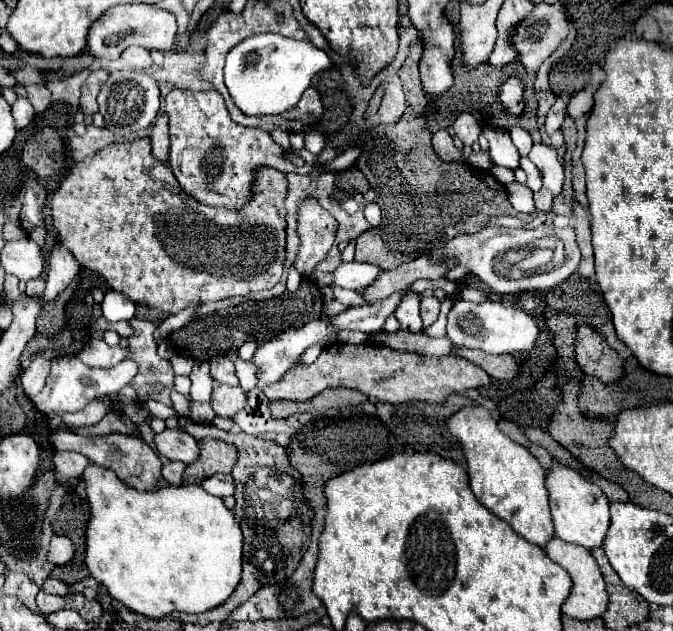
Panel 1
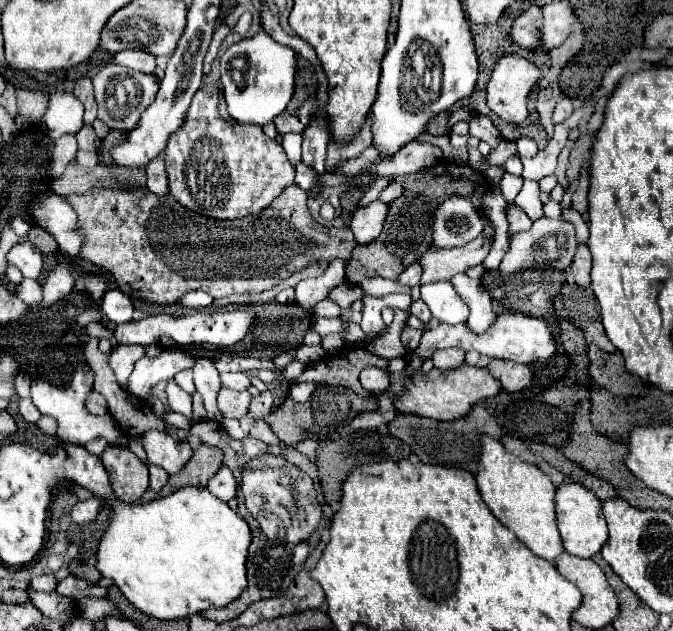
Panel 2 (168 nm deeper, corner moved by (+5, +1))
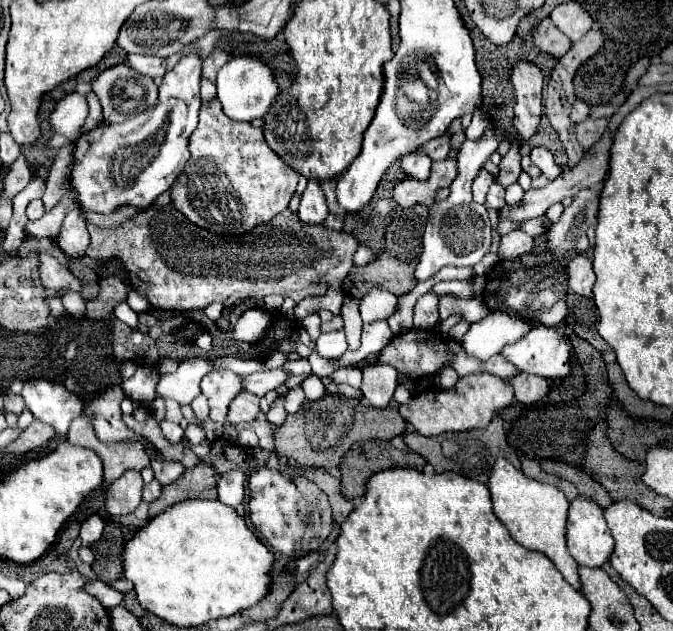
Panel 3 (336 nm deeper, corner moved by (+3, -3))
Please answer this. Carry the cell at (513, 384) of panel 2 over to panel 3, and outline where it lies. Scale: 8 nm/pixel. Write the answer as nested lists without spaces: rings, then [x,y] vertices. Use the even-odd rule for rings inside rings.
[[[517,374],[515,378],[509,380],[513,390],[515,390],[515,398],[523,404],[535,404],[539,402],[543,396],[549,394],[549,382],[541,376],[533,376],[533,374]]]

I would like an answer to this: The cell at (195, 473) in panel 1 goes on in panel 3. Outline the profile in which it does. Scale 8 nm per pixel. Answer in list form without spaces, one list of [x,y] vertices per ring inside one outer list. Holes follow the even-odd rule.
[[[185,470],[179,480],[175,480],[169,486],[163,486],[161,496],[149,504],[149,518],[155,518],[157,514],[165,512],[169,506],[183,502],[183,500],[195,500],[195,498],[217,498],[215,488],[215,476],[211,472],[203,476],[193,476],[193,470]]]

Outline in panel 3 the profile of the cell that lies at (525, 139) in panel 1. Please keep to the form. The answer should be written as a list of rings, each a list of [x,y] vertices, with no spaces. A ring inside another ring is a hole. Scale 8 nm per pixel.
[[[543,146],[531,150],[531,160],[541,168],[541,172],[543,172],[549,180],[555,180],[555,178],[561,174],[561,168],[555,164],[553,154],[551,154],[547,148],[543,148]]]

